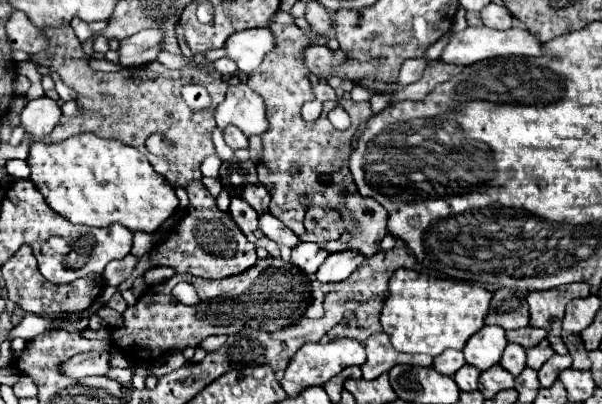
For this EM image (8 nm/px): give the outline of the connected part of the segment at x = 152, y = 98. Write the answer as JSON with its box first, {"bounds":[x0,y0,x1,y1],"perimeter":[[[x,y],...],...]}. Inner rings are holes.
{"bounds":[32,25,228,189],"perimeter":[[[68,25],[68,29],[46,29],[44,35],[50,39],[50,49],[44,53],[32,55],[32,61],[54,69],[60,75],[60,79],[68,87],[72,87],[78,95],[78,101],[76,101],[78,115],[60,119],[54,133],[50,133],[52,143],[68,139],[74,133],[92,131],[104,139],[120,139],[122,143],[132,145],[148,155],[148,151],[144,147],[146,137],[150,133],[164,133],[172,141],[176,141],[178,149],[176,149],[176,153],[172,153],[164,159],[152,155],[154,169],[158,169],[174,189],[186,187],[190,181],[202,179],[200,163],[204,161],[204,157],[214,153],[214,145],[212,145],[212,133],[216,129],[214,107],[222,101],[222,97],[228,91],[228,81],[224,81],[218,71],[204,71],[198,65],[190,65],[190,67],[182,67],[180,71],[178,69],[168,71],[168,73],[176,73],[178,77],[176,75],[172,75],[172,77],[160,75],[158,79],[150,77],[150,73],[144,71],[146,67],[142,67],[138,71],[122,69],[118,73],[92,71],[88,67],[88,57],[84,55],[82,45],[76,39],[70,25]],[[186,83],[204,85],[212,97],[212,105],[210,105],[212,109],[206,109],[202,113],[192,113],[180,97],[180,87]]]}

